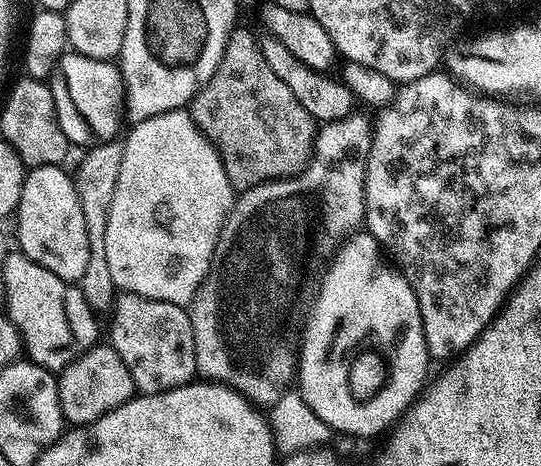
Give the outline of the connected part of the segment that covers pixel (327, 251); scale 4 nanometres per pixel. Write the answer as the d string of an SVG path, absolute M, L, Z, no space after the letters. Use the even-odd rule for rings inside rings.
M352 113L340 121L321 124L314 136L314 148L310 152L310 157L297 175L288 175L285 179L267 179L265 183L249 187L247 191L241 192L235 198L234 207L220 229L220 237L216 241L216 249L210 262L210 272L206 274L205 281L196 289L193 301L188 304L192 321L192 337L196 345L197 374L203 380L222 383L225 387L238 391L244 398L262 409L270 409L274 403L284 397L286 392L291 390L298 369L300 332L303 330L308 309L312 308L318 300L322 279L326 276L327 268L333 263L334 256L366 221L366 166L369 165L370 150L374 144L374 129L371 120L368 121L358 114Z

